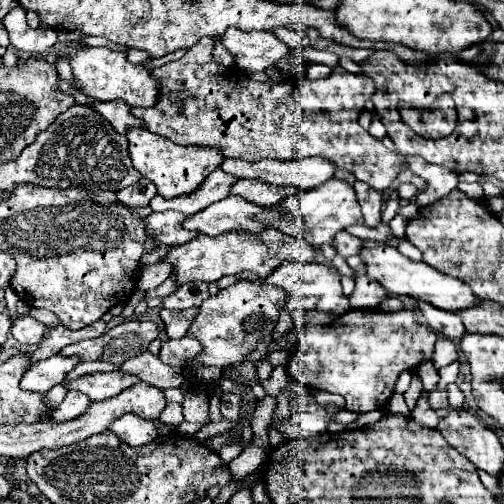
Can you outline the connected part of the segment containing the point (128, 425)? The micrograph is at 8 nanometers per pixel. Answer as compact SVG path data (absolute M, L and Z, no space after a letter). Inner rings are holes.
M125 414L123 418L117 418L109 430L129 446L143 446L159 436L159 420L145 420L137 414Z

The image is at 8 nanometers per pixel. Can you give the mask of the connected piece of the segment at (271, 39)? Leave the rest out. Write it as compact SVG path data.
M229 28L223 34L223 44L233 54L235 64L245 74L273 68L283 60L293 64L293 74L305 74L311 64L311 60L305 56L291 56L289 48L281 40L277 40L273 32L243 32L239 28Z

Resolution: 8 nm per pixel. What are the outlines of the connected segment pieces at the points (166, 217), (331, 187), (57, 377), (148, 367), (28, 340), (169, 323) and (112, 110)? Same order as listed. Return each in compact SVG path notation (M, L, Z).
M153 212L149 214L147 220L147 234L151 238L157 238L157 244L185 244L199 236L197 230L185 230L183 220L187 216L181 212Z
M333 178L333 182L325 182L325 186L319 186L317 190L305 190L301 194L293 194L293 198L285 200L285 210L293 214L293 222L285 222L285 226L275 226L277 230L285 234L299 236L299 222L303 224L301 236L307 238L313 246L321 244L333 244L337 232L345 230L351 224L363 224L363 214L355 196L355 190L345 180Z
M53 356L43 362L35 362L23 376L21 388L23 390L33 390L33 392L49 392L53 386L61 384L65 376L79 364L79 358L67 358L67 356Z
M145 352L139 354L135 358L129 358L127 362L123 362L121 372L129 372L129 374L137 374L141 380L145 380L147 384L167 390L167 388L179 388L185 378L183 378L183 370L179 366L169 366L163 364L159 356Z
M31 316L25 318L17 318L11 326L11 336L19 342L19 344L27 344L27 346L37 346L37 342L41 342L45 334L45 326L41 322L37 322Z
M189 308L185 312L177 312L177 310L161 310L161 318L165 322L165 330L169 334L169 338L183 338L191 326L191 322L195 320L199 308Z
M113 100L113 102L97 102L91 104L105 120L111 122L111 126L119 132L119 134L127 134L129 128L143 128L143 120L135 118L131 114L129 104L121 102L121 100Z

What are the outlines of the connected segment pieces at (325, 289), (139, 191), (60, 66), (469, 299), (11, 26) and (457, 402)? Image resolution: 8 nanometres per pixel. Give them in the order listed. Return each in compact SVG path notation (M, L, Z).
M285 262L285 266L279 266L269 278L269 284L281 286L289 292L287 296L287 308L289 310L323 310L323 312L335 312L345 314L351 310L349 300L343 296L341 290L341 274L333 264L299 264L299 262Z
M141 178L141 182L137 182L125 190L119 190L117 198L119 198L119 202L123 202L129 208L137 208L137 206L147 206L155 194L157 194L155 184L147 178Z
M65 57L59 58L55 62L54 65L56 67L56 70L59 74L59 76L62 79L67 81L73 88L78 89L80 92L84 93L82 91L82 89L80 89L78 86L76 86L75 79L74 79L74 76L73 76L73 73L72 73L72 69L71 69L71 66L70 66L67 58L65 58Z
M365 240L363 250L359 252L359 256L367 266L367 276L377 280L391 294L423 300L423 302L427 302L427 304L431 304L431 306L435 306L439 310L447 310L447 312L461 312L465 308L471 308L471 306L477 306L477 304L483 302L481 298L477 298L473 294L473 290L463 280L441 274L439 270L427 266L425 262L413 262L407 256L403 256L397 248L387 246L383 242Z
M15 6L5 18L3 24L7 28L11 46L17 50L23 50L27 54L37 54L37 52L45 52L47 48L51 48L57 42L57 32L47 28L29 28L27 20L25 20L25 10L21 6Z
M451 383L447 386L447 391L448 391L448 400L449 404L454 408L462 408L463 403L464 403L464 394L462 391L456 386L455 383Z

